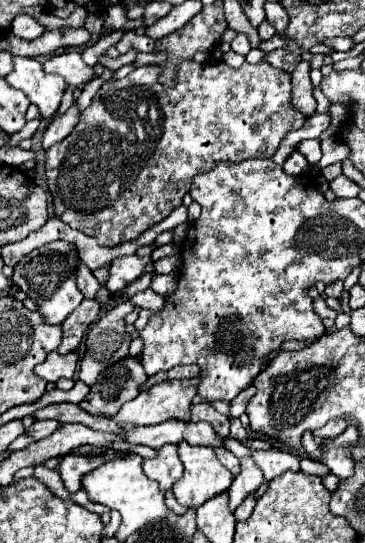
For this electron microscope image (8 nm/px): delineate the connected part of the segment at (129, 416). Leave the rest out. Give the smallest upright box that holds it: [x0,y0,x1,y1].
[113,377,197,425]

